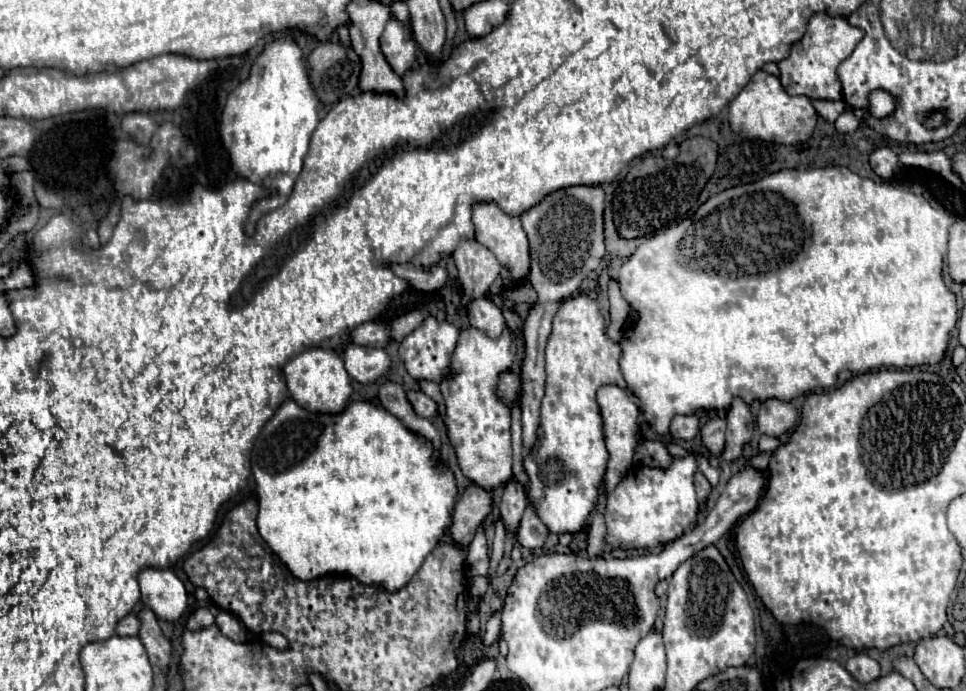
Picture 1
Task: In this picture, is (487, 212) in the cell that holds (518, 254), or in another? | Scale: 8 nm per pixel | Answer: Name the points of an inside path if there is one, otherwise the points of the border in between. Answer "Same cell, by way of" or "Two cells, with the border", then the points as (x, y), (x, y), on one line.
Same cell, by way of (503, 236)

